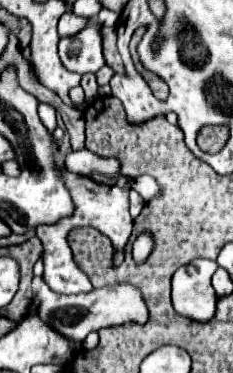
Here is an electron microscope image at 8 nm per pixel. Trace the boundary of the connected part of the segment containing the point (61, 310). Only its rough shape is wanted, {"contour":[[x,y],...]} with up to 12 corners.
{"contour":[[34,277],[38,317],[70,341],[149,312],[129,283],[60,295]]}

